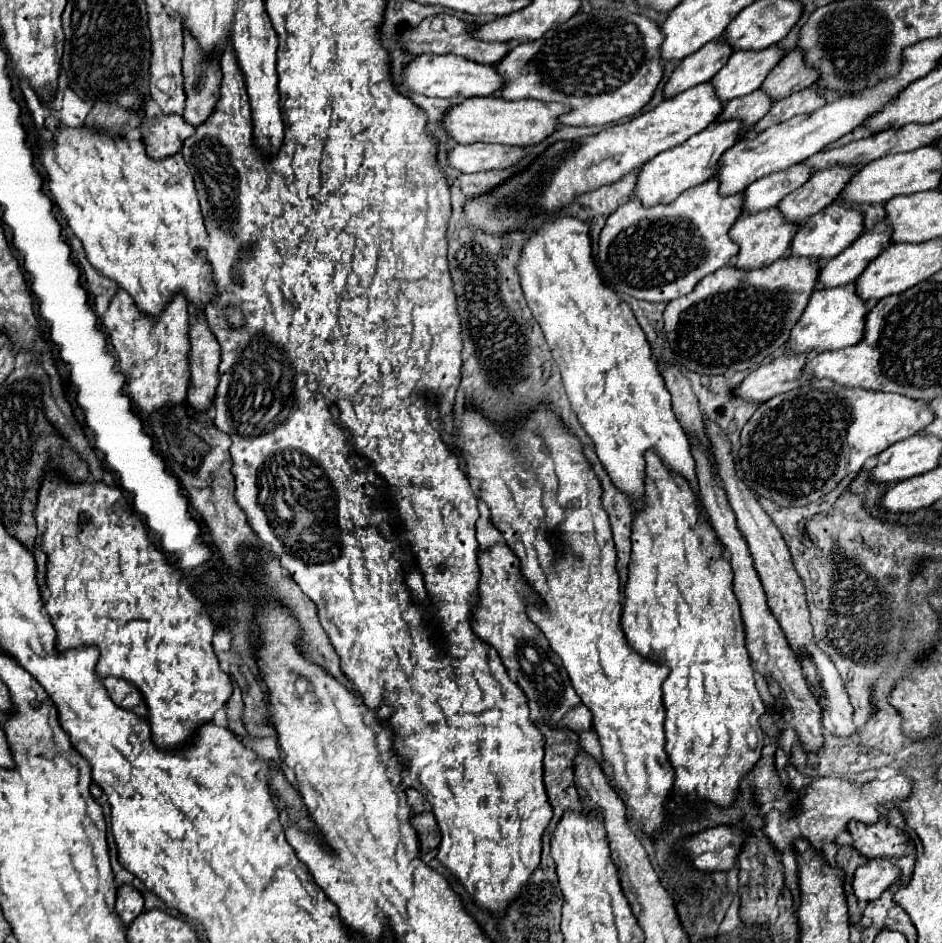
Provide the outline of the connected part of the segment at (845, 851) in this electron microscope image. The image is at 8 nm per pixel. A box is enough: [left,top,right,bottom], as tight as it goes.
[835,846,867,884]

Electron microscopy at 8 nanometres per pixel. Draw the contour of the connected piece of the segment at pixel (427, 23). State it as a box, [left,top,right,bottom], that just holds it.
[399,14,509,64]

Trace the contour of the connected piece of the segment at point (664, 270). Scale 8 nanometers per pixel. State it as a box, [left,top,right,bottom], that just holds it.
[597,178,743,302]

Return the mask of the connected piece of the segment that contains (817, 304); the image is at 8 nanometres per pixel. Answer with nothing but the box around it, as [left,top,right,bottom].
[789,282,869,352]

